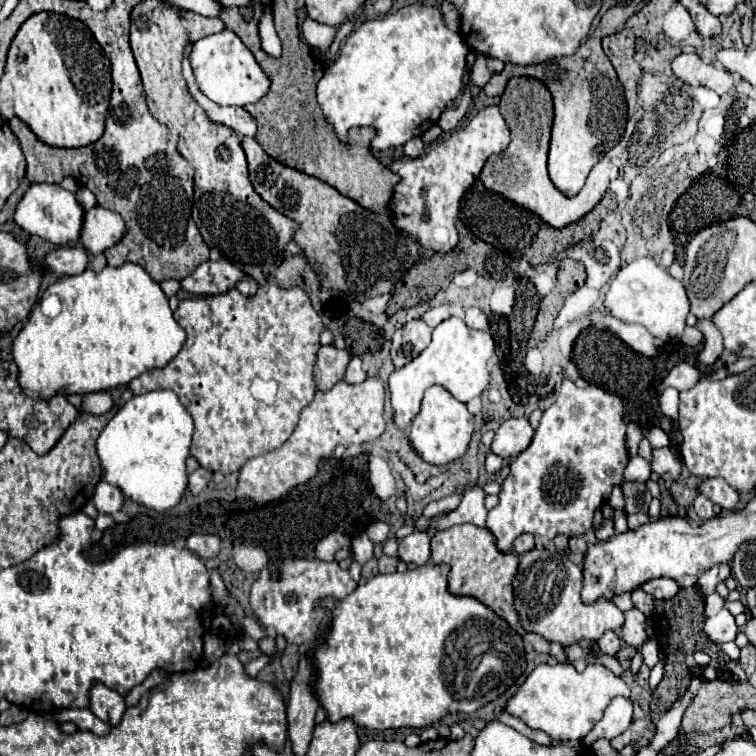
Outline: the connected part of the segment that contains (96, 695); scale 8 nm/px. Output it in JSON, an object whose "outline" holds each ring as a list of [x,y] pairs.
{"outline":[[[96,683],[90,691],[90,711],[98,719],[112,723],[112,727],[116,727],[122,721],[122,715],[126,711],[126,703],[124,703],[122,695],[118,695],[116,691],[108,689],[102,683]]]}

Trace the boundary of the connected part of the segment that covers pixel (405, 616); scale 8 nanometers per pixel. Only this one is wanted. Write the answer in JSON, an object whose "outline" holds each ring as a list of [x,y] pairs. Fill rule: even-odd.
{"outline":[[[426,563],[404,573],[396,571],[390,575],[374,575],[360,583],[342,601],[332,603],[330,599],[322,599],[318,603],[328,607],[332,615],[330,629],[326,631],[326,643],[312,653],[318,677],[314,691],[328,713],[328,721],[336,723],[344,717],[354,717],[356,725],[366,729],[424,729],[440,723],[448,713],[474,713],[486,703],[498,699],[522,677],[522,637],[518,631],[506,625],[500,615],[476,597],[452,595],[448,591],[448,573],[450,567],[444,563]]]}

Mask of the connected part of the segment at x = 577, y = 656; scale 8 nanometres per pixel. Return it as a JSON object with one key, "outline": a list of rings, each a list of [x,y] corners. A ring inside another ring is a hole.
{"outline":[[[580,639],[572,645],[566,645],[564,651],[566,651],[568,661],[576,667],[576,671],[586,669],[586,665],[590,665],[590,663],[600,663],[600,665],[612,669],[616,675],[622,675],[622,665],[616,661],[616,657],[600,653],[598,645],[590,639]]]}

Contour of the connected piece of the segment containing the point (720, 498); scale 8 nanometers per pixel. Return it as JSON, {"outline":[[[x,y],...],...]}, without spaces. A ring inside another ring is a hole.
{"outline":[[[720,477],[702,481],[698,485],[698,493],[704,493],[704,497],[708,497],[712,503],[716,503],[722,509],[728,509],[728,511],[732,511],[734,505],[738,503],[738,493]]]}

